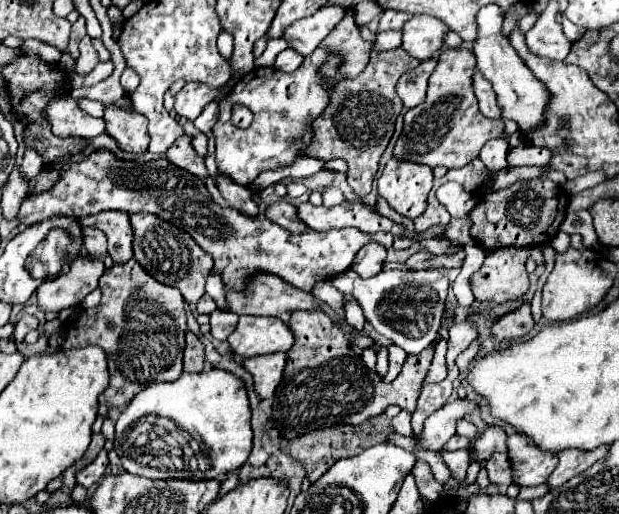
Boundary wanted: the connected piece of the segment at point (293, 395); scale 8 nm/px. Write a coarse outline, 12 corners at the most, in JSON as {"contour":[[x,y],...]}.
{"contour":[[292,312],[272,422],[284,440],[414,412],[434,346],[392,384],[324,312]]}

